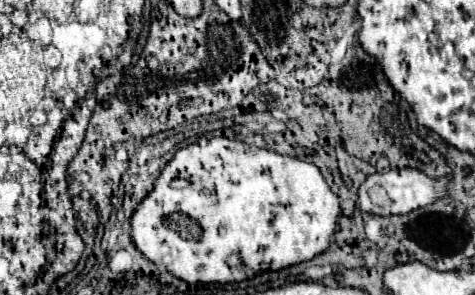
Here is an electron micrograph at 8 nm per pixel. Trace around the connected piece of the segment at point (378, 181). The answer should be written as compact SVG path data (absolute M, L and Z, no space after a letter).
M390 169L384 173L372 173L364 179L364 183L358 189L358 201L356 207L364 213L374 215L404 215L414 209L430 205L434 199L442 197L450 185L448 177L442 179L430 179L418 169Z

